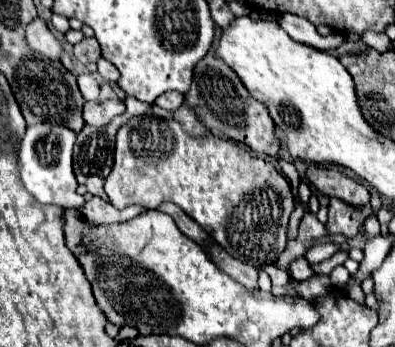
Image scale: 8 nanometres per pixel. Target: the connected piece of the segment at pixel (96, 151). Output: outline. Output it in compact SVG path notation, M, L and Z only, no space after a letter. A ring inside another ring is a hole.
M127 97L127 111L125 111L123 115L115 117L107 127L101 127L101 129L99 129L99 127L85 125L85 127L79 131L77 143L75 143L75 151L73 151L73 173L75 173L77 181L79 181L79 185L85 185L91 195L99 195L99 197L107 199L107 195L105 195L105 191L103 191L103 183L105 183L105 179L107 179L107 175L111 173L111 167L113 167L115 133L117 133L117 129L119 129L125 121L129 121L129 119L135 117L135 115L143 115L143 113L147 113L149 109L151 109L151 105L141 103L141 101L137 101L135 97Z

